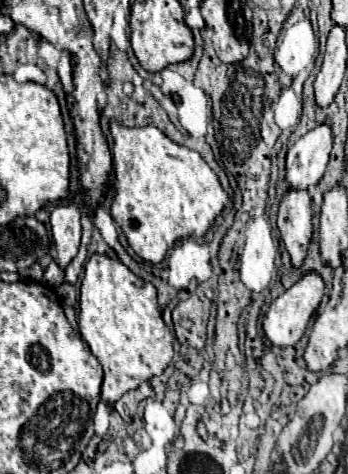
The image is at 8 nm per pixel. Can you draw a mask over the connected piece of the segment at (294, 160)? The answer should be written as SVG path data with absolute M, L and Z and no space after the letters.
M316 126L304 134L286 156L286 182L290 190L308 190L316 186L328 166L332 134L328 126Z

